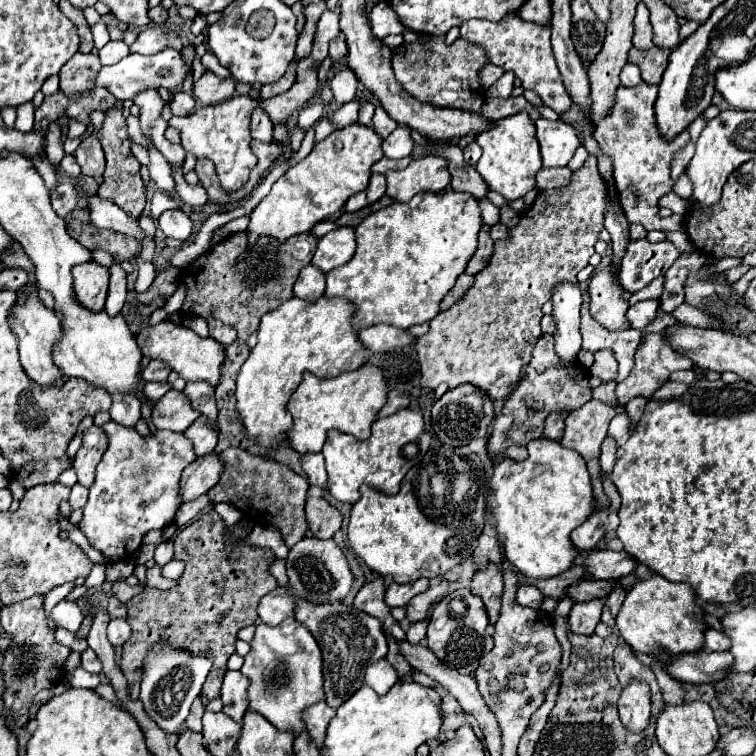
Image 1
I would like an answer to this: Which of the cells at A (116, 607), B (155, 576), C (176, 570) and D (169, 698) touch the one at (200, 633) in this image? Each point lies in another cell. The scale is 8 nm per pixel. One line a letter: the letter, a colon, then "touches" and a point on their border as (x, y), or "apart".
A: touches (127, 610)
B: touches (161, 589)
C: touches (184, 567)
D: touches (176, 646)

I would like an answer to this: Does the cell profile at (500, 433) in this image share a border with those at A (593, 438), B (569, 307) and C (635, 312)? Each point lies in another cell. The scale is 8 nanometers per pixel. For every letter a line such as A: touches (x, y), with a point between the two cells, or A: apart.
A: touches (580, 407)
B: touches (558, 356)
C: apart

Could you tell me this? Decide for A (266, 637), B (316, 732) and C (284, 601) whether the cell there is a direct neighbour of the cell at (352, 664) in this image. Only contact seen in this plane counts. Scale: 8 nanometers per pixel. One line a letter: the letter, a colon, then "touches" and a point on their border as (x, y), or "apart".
A: touches (320, 650)
B: touches (330, 705)
C: touches (294, 607)

